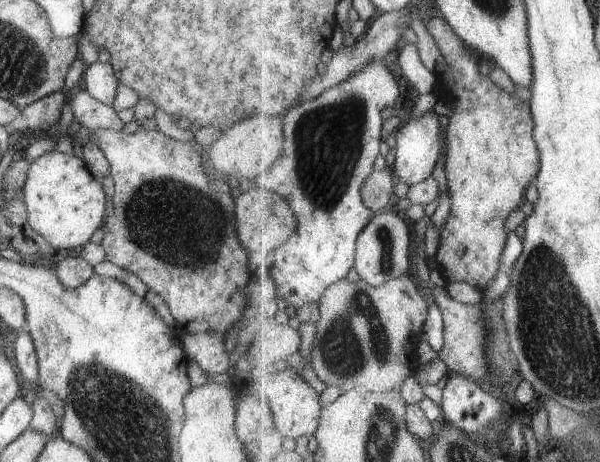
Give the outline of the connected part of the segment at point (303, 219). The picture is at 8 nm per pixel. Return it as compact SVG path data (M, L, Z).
M375 59L348 81L330 88L310 104L300 104L286 116L283 158L278 160L268 177L260 175L250 183L252 187L269 189L284 196L299 219L296 235L261 260L256 270L256 274L267 274L277 281L279 298L275 308L280 311L293 317L298 309L309 303L321 302L326 290L346 279L350 270L357 266L358 240L378 216L378 212L365 204L362 186L375 172L374 164L380 156L380 144L384 140L383 131L387 124L384 110L396 106L398 99L406 96L407 88L402 74L389 70L388 64Z

